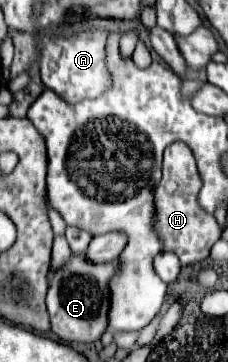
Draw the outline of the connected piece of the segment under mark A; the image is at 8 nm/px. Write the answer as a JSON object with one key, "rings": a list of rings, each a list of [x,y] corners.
{"rings":[[[85,30],[73,38],[43,38],[41,52],[41,80],[67,102],[95,98],[109,88],[109,74],[105,68],[105,40],[103,30]]]}

